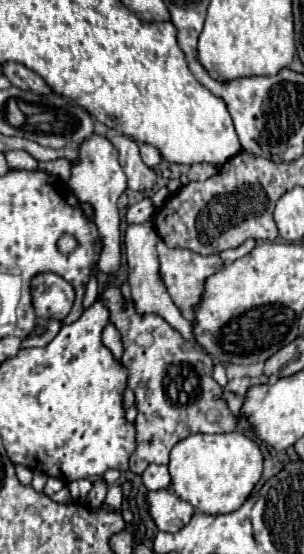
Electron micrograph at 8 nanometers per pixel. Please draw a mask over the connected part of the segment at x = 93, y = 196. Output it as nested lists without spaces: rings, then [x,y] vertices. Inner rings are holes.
[[[91,134],[87,140],[83,140],[83,144],[79,144],[79,156],[77,162],[71,164],[71,178],[69,178],[69,188],[79,198],[79,202],[89,202],[93,206],[93,212],[97,212],[95,226],[101,242],[101,256],[97,268],[105,274],[113,274],[121,268],[121,232],[119,232],[117,200],[127,190],[127,178],[117,158],[119,158],[117,148],[109,142],[107,136]]]

